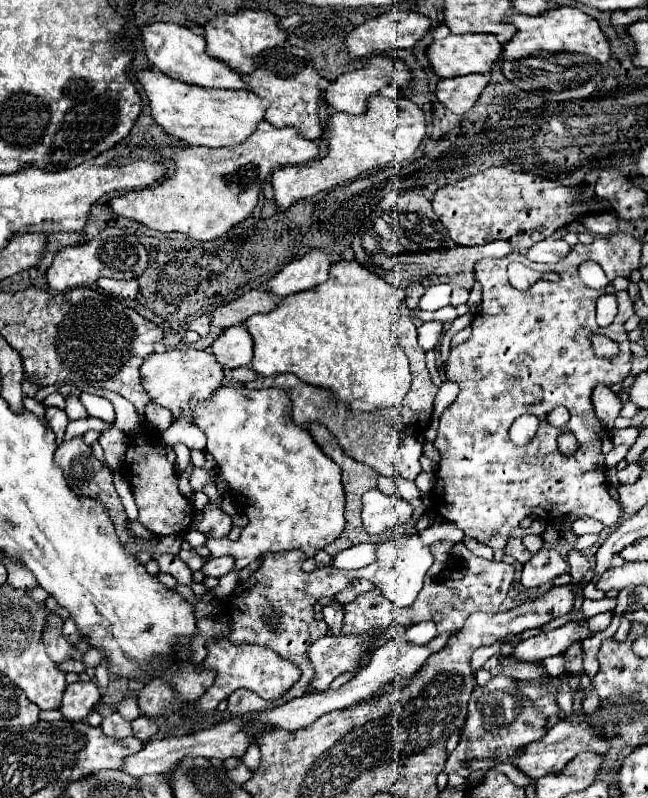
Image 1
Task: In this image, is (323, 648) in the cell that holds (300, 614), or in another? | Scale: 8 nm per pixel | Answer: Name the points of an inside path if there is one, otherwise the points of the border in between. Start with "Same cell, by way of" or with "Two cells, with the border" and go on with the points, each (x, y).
Two cells, with the border (306, 693), (307, 686), (314, 676), (314, 670), (307, 658), (306, 651), (313, 642), (328, 635)

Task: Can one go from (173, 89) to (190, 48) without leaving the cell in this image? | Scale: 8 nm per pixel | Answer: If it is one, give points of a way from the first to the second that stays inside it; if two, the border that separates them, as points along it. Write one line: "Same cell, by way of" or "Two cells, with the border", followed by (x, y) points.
Two cells, with the border (151, 68), (159, 69), (163, 74), (177, 80), (182, 80), (187, 84), (196, 84), (205, 88), (251, 90)

